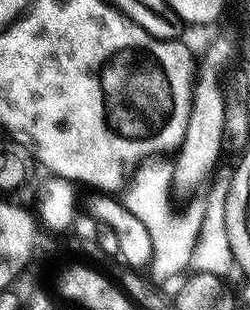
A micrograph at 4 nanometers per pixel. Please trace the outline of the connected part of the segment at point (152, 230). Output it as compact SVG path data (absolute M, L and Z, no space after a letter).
M160 157L142 163L122 195L122 202L126 205L126 209L130 209L130 213L134 213L134 217L138 217L142 225L146 225L146 233L150 233L152 242L150 272L152 271L156 279L168 279L179 271L182 273L188 271L187 259L190 253L194 253L194 245L202 229L200 214L175 215L172 212L172 199L174 200L172 163Z

